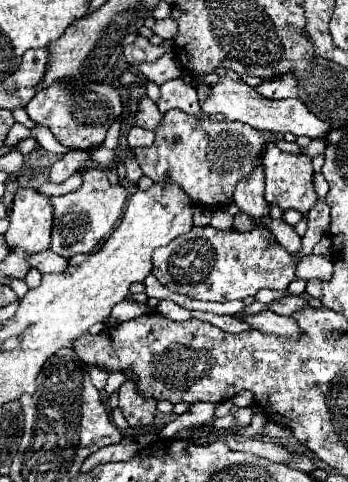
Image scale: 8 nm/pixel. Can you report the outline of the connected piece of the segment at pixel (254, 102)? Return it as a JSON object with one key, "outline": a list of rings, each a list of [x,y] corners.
{"outline":[[[221,78],[219,84],[211,86],[211,96],[201,104],[201,110],[209,116],[223,114],[227,120],[239,120],[245,122],[257,130],[269,130],[275,134],[295,134],[295,136],[309,136],[309,138],[323,138],[331,126],[319,120],[299,98],[289,100],[267,100],[259,96],[251,86],[245,82],[235,82],[231,78]]]}

